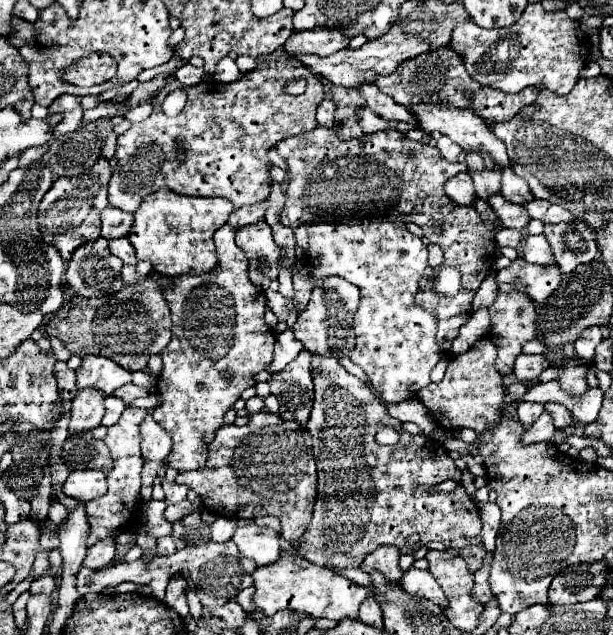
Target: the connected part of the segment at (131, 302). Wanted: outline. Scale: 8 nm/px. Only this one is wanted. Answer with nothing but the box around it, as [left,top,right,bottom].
[44,273,170,371]

